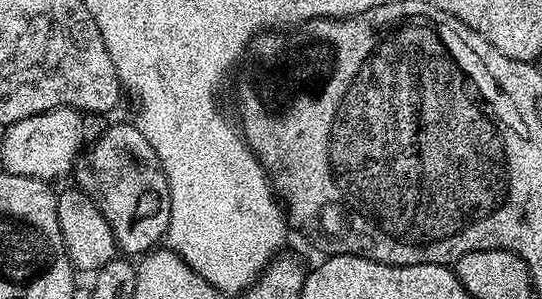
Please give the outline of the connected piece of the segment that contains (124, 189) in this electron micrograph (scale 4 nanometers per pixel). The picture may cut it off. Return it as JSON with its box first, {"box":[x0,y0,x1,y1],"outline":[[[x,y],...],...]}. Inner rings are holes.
{"box":[72,123,170,257],"outline":[[[133,123],[107,127],[101,138],[81,153],[72,176],[78,179],[81,192],[104,214],[127,257],[141,257],[165,237],[170,221],[170,187],[148,138]]]}

